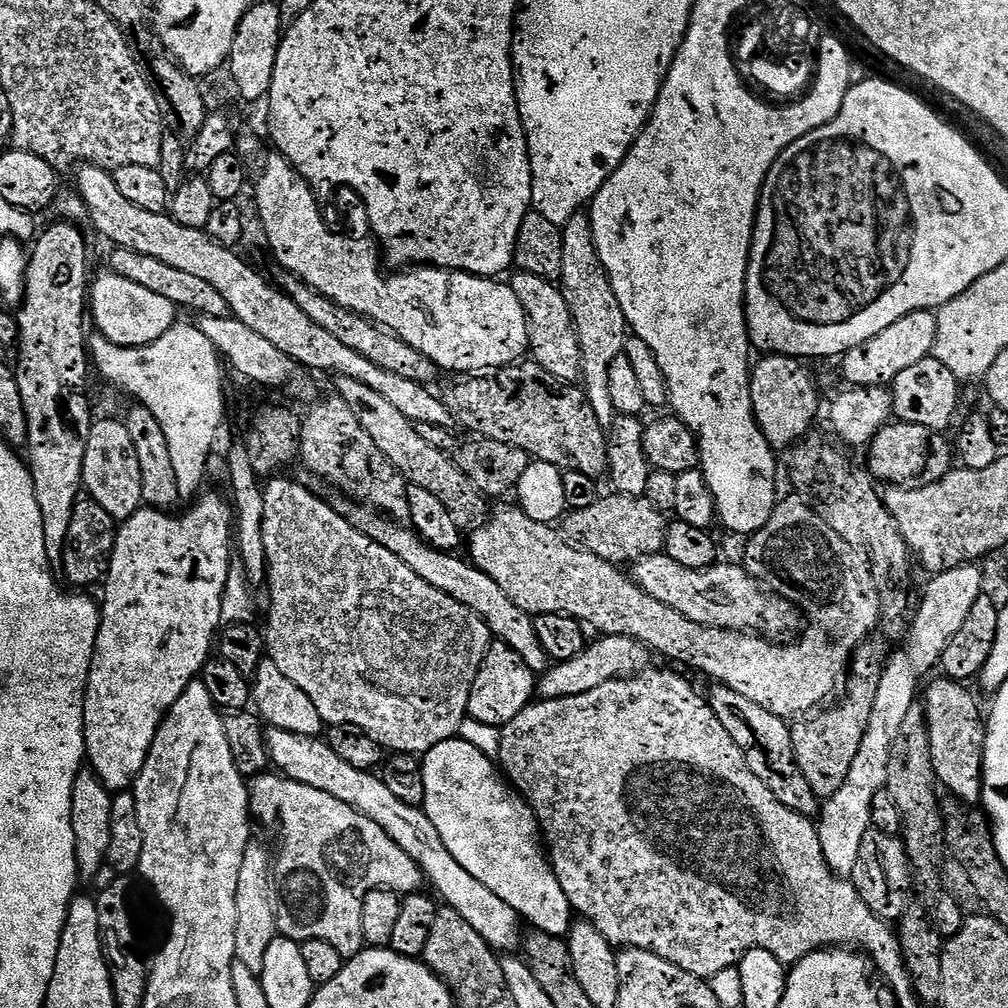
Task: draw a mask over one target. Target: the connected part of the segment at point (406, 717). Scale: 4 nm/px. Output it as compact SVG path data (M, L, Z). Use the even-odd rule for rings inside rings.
M272 478L263 485L264 509L262 510L262 546L265 547L266 562L268 563L268 574L266 577L266 589L268 588L268 628L266 627L267 659L272 660L274 666L278 666L278 670L282 670L282 674L286 674L286 678L290 678L290 682L294 682L294 686L298 686L298 690L302 690L302 694L306 694L306 698L310 698L310 702L314 702L314 706L318 709L318 714L321 718L324 719L325 725L349 724L350 726L362 726L362 730L366 730L366 734L370 734L370 738L374 738L374 742L381 744L389 753L423 754L434 746L453 739L460 731L460 723L468 716L470 690L474 686L474 678L478 678L478 670L482 666L488 645L493 643L494 637L492 631L486 626L486 622L478 614L474 614L466 606L462 606L462 602L454 602L454 598L450 598L450 594L442 594L442 590L434 590L434 586L430 586L430 582L418 578L418 574L414 574L414 570L410 570L410 566L406 566L406 562L402 562L402 558L390 554L390 550L386 550L386 546L374 542L365 532L359 532L345 516L340 515L339 511L337 511L333 505L331 508L322 497L315 496L306 485L299 484L296 480L280 479L284 478Z

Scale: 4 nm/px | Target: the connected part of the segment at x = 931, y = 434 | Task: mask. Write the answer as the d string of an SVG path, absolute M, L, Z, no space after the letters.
M889 422L867 445L867 452L867 471L877 481L885 480L885 485L897 488L929 488L943 480L954 468L954 448L949 437L926 426Z

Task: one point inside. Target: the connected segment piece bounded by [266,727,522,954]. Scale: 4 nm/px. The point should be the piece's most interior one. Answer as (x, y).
(307, 759)

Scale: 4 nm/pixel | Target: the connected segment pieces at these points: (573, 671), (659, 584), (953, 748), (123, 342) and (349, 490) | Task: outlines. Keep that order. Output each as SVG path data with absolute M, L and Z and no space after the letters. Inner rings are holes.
M601 635L596 639L600 640L594 641L593 644L591 641L574 658L553 663L542 673L538 680L539 699L574 698L574 694L586 694L589 690L602 686L602 682L631 678L649 667L649 648L634 638Z
M661 554L643 556L635 561L632 570L631 579L642 591L678 610L678 614L685 616L690 624L700 624L704 628L727 628L730 632L759 634L765 638L780 638L783 632L795 633L802 624L801 613L795 604L769 592L739 563L717 562L711 568L686 570L686 566L678 566L674 558Z
M939 678L927 688L922 696L924 713L928 719L928 733L930 734L930 758L934 762L934 774L939 787L944 788L955 799L969 806L976 806L984 798L984 733L986 720L980 716L980 704L972 697L971 687L965 686L959 680Z
M105 270L93 279L90 286L90 314L99 330L111 344L139 348L157 341L178 320L178 309L168 298L140 286L117 272Z
M335 394L329 400L313 403L308 413L302 416L302 438L299 459L316 476L333 484L347 499L367 506L397 522L407 521L409 483L404 475L389 462L386 454L374 446L370 434L362 430L362 422L354 418L354 410Z

